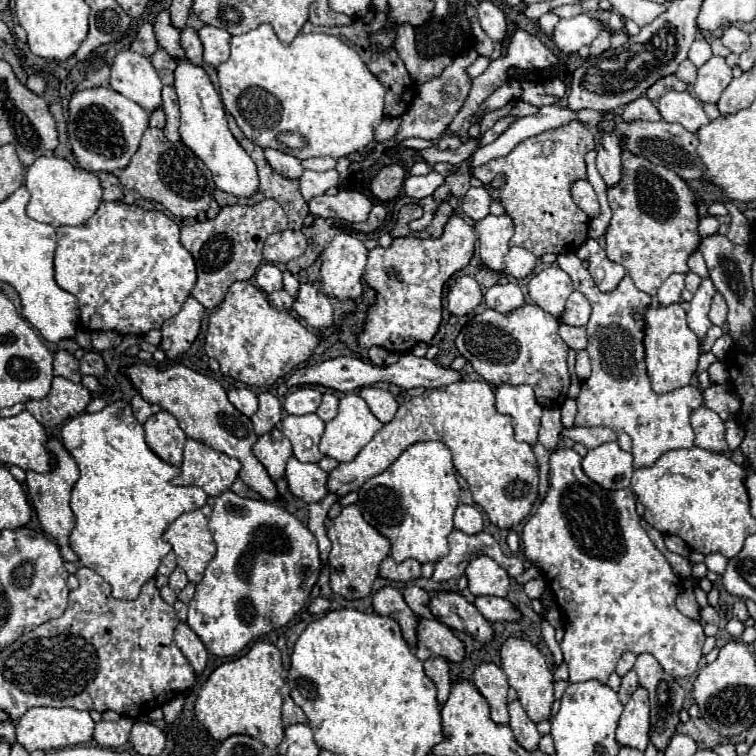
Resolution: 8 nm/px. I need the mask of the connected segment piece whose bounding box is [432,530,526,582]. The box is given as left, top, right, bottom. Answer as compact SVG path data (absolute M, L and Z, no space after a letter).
M452 530L448 536L448 544L450 544L450 552L442 560L438 560L434 566L432 580L436 580L436 582L460 578L464 574L464 568L468 566L468 562L482 554L494 558L514 578L526 570L524 562L520 558L504 556L498 542L486 532L464 534L460 530Z

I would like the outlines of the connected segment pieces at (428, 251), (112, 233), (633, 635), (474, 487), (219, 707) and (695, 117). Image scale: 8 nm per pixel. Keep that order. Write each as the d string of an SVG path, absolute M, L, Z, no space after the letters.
M452 214L440 238L394 238L388 248L376 246L368 252L364 280L376 290L376 300L366 312L366 320L356 332L364 348L380 346L394 354L412 352L418 342L430 344L442 320L442 290L452 274L466 268L478 234L460 214Z
M102 202L84 226L56 228L56 284L78 298L80 322L86 330L114 330L122 336L144 336L144 332L160 328L168 318L180 312L196 284L196 266L192 254L180 244L178 232L178 224L160 210L146 210L124 202Z
M556 448L550 452L548 496L526 522L522 532L526 558L532 560L532 564L538 564L546 574L554 602L566 618L566 632L560 648L570 670L570 682L586 682L592 678L608 682L608 676L614 672L626 650L632 650L634 654L652 654L674 678L692 676L702 658L706 636L702 624L680 614L676 608L676 596L682 590L682 580L672 572L664 554L652 544L642 528L634 492L630 488L614 492L604 490L602 486L598 488L598 484L584 474L580 462L582 456L572 448Z
M460 380L426 390L422 396L404 402L394 420L384 424L354 460L342 462L330 472L326 482L328 492L344 498L348 492L358 490L368 478L382 474L408 446L420 440L440 440L450 448L456 470L468 482L474 502L488 514L492 524L510 530L530 514L538 498L536 456L530 444L514 438L512 418L496 412L494 390L484 380Z
M264 640L252 644L252 648L230 662L218 666L204 682L196 698L196 716L210 732L214 740L226 740L232 734L248 734L262 740L268 748L276 748L284 736L282 726L282 658L280 650Z
M666 92L658 100L656 108L666 122L682 124L688 132L696 132L700 126L706 126L710 122L702 110L702 102L696 102L696 98L692 98L688 92Z

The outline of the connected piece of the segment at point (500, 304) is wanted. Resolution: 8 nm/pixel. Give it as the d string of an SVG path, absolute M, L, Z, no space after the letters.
M494 284L484 294L484 302L488 308L494 308L498 312L510 312L524 304L524 294L518 284Z

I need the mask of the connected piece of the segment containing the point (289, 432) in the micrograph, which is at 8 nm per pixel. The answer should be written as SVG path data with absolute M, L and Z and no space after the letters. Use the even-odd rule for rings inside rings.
M316 414L304 416L286 416L280 424L282 434L292 442L294 458L300 462L320 462L322 454L318 450L318 442L324 434L324 422ZM312 438L312 448L304 450L304 440Z

